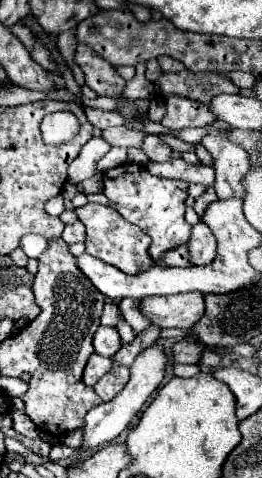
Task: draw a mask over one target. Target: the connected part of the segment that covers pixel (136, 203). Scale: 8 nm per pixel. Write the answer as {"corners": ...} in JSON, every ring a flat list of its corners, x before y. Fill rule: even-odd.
{"corners":[[122,164,118,168,104,172,104,194,124,220,136,224,152,238,150,256,158,260,162,252,186,244,190,238,190,224,184,220,184,200,188,196,188,182,168,180,160,176,152,176,145,168,137,164]]}

